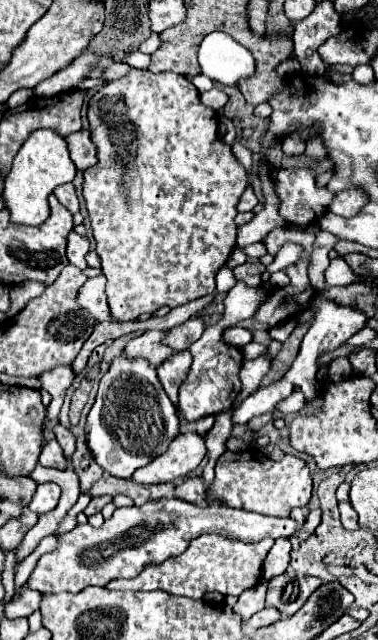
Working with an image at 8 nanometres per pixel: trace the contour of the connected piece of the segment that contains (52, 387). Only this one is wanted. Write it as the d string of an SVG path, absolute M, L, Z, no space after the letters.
M59 366L59 368L53 368L51 372L43 372L43 376L39 376L39 382L43 384L43 388L53 396L51 404L49 404L49 414L45 418L45 424L53 418L57 418L61 406L63 406L63 398L65 398L65 392L69 388L69 384L73 382L75 374L71 372L71 366Z

